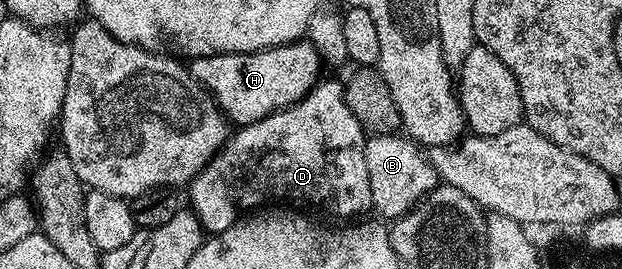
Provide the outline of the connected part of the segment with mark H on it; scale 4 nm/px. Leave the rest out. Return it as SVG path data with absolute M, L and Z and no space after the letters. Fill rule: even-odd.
M302 39L289 45L260 49L257 53L220 53L210 57L195 57L188 62L187 68L201 88L213 98L218 110L234 126L240 127L262 121L267 115L287 109L304 99L322 76L323 62L316 45L308 39Z

